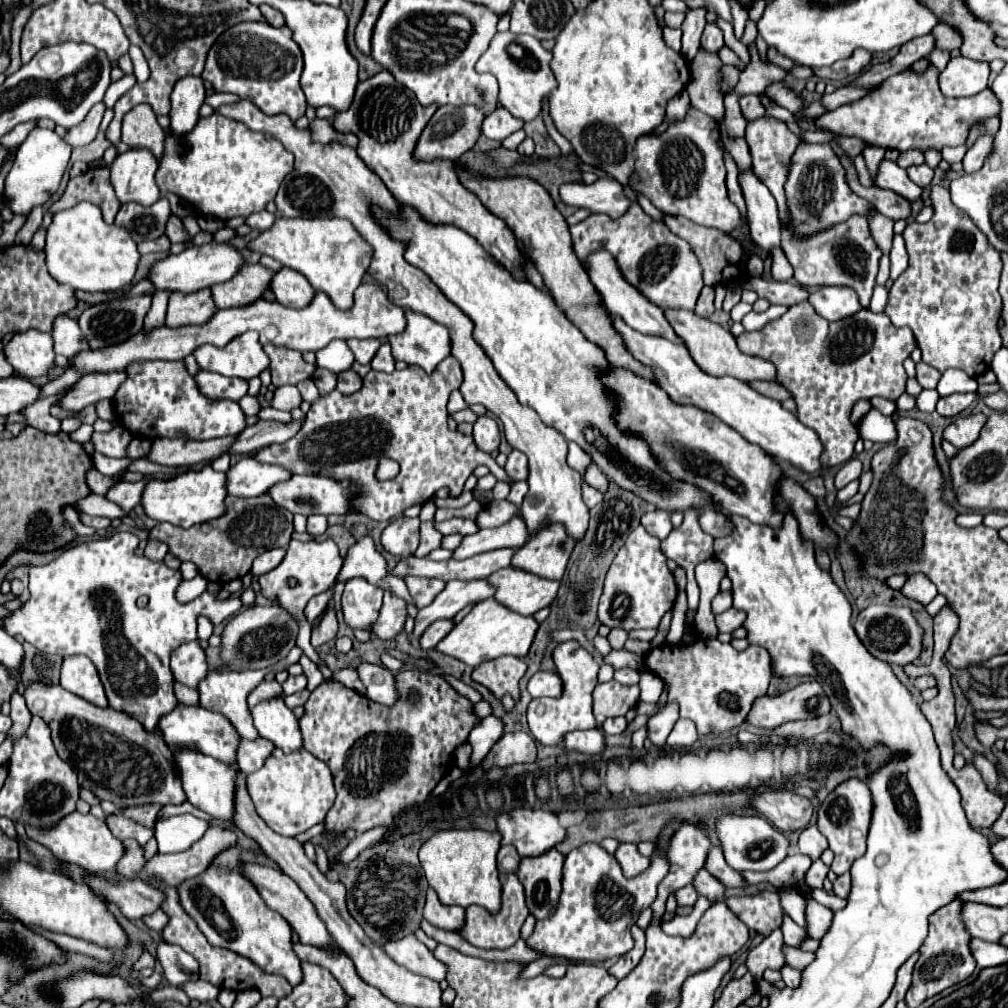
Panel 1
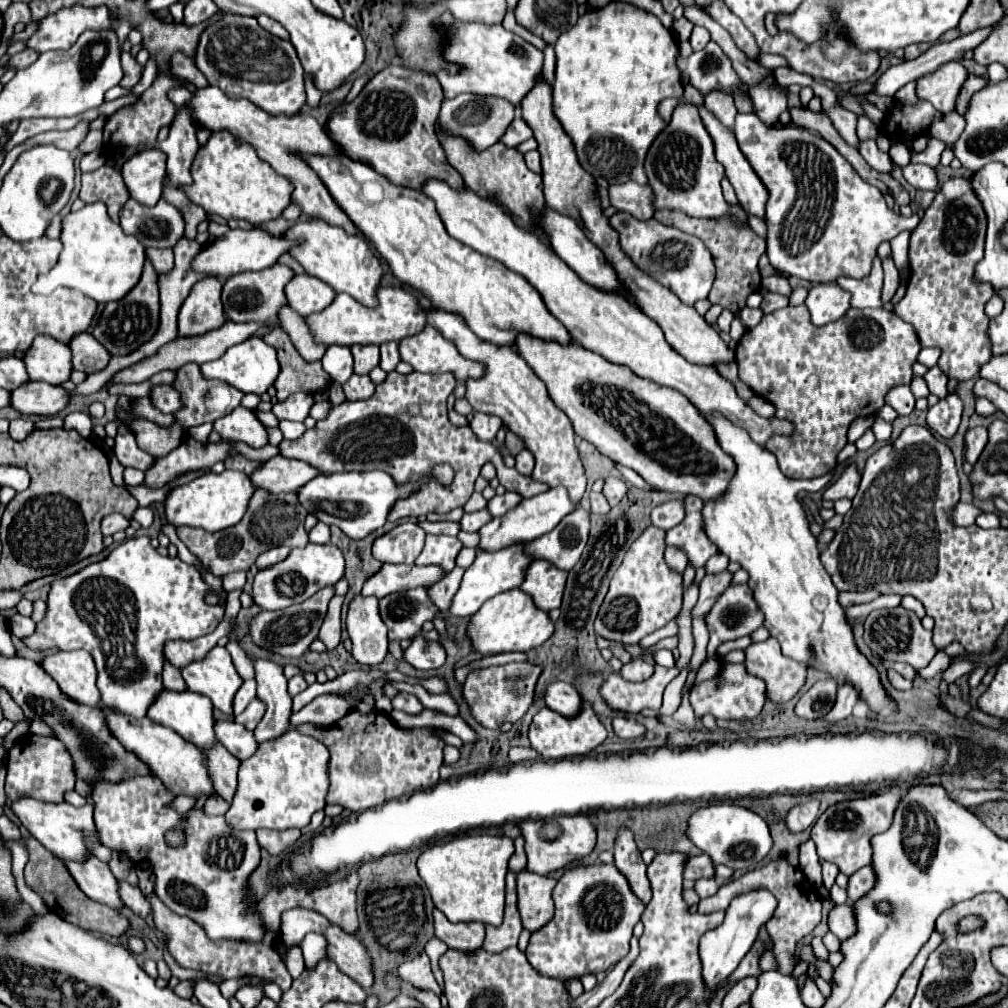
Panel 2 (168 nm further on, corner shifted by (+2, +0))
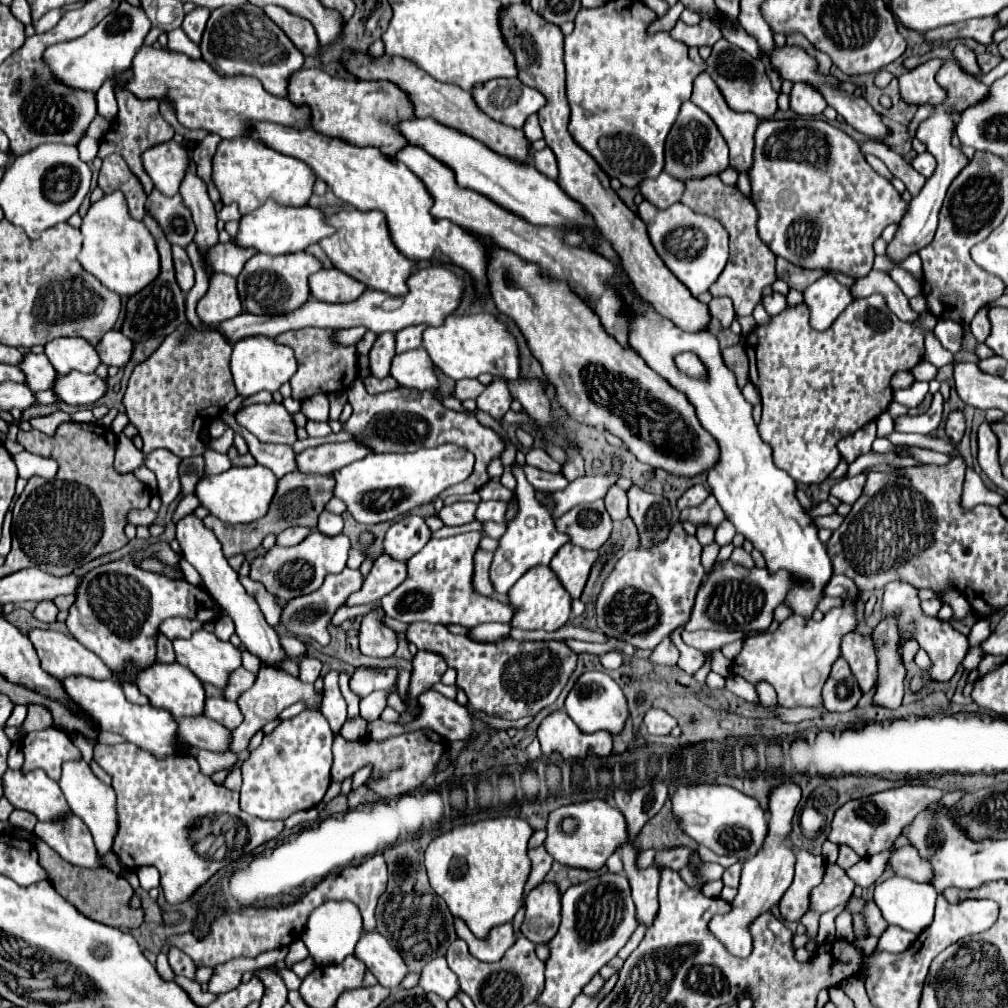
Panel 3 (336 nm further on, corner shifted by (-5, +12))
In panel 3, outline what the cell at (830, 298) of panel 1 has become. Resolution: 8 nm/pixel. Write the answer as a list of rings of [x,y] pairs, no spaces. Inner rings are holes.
[[[824,275],[804,291],[804,303],[810,309],[810,325],[816,331],[824,331],[836,321],[836,317],[854,301],[848,287],[838,283],[832,275]]]

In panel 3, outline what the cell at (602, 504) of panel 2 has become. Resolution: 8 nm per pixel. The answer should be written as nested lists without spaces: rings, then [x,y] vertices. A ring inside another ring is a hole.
[[[614,485],[614,489],[608,491],[604,501],[606,501],[606,509],[614,521],[622,521],[624,517],[628,517],[628,497],[626,497],[624,489]]]

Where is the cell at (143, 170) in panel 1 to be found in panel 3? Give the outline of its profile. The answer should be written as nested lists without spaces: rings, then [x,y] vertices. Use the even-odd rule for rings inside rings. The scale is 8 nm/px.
[[[172,139],[148,149],[142,155],[142,161],[156,189],[164,195],[176,195],[192,159],[188,149]]]

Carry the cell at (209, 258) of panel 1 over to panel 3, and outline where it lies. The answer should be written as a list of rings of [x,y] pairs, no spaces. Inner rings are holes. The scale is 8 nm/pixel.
[[[268,199],[254,213],[240,219],[240,231],[234,241],[244,247],[254,247],[260,253],[284,255],[284,253],[304,251],[308,245],[314,245],[332,233],[334,233],[334,227],[328,225],[328,217],[320,209],[310,207],[310,205],[302,205],[302,207],[280,205]]]

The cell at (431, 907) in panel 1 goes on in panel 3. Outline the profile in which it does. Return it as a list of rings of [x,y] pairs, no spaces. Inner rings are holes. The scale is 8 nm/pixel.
[[[456,919],[456,933],[460,939],[464,939],[470,947],[470,953],[480,959],[480,961],[488,961],[488,963],[494,963],[494,961],[500,961],[504,957],[504,953],[516,943],[518,935],[512,927],[512,923],[508,925],[500,925],[496,929],[492,929],[492,937],[488,937],[488,941],[480,941],[466,925],[464,921]]]

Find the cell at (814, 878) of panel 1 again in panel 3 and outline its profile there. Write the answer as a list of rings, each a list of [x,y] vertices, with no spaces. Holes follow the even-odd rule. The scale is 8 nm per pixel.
[[[840,845],[840,857],[838,857],[838,865],[842,867],[842,869],[850,869],[852,865],[856,865],[860,861],[860,855],[852,849],[852,847],[848,847],[848,845]]]

